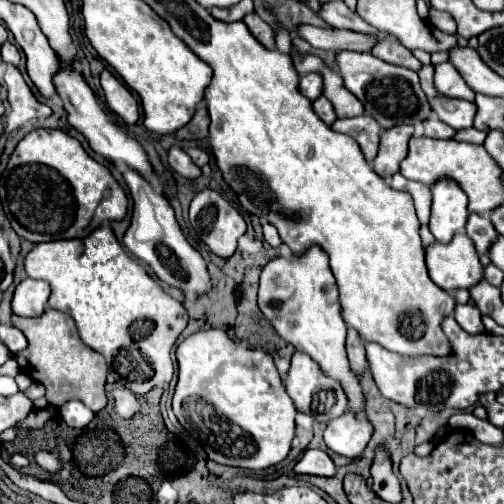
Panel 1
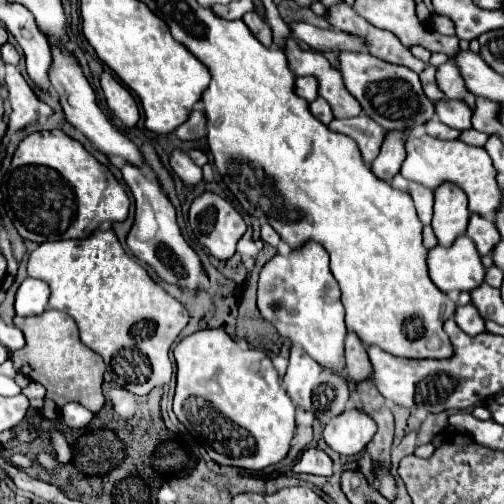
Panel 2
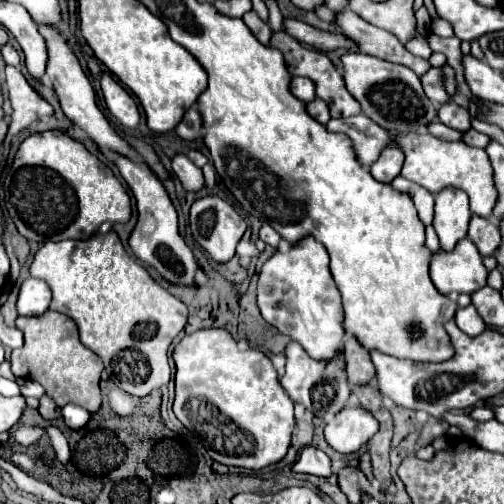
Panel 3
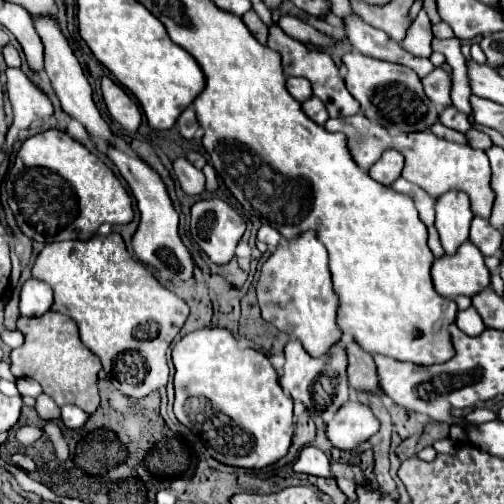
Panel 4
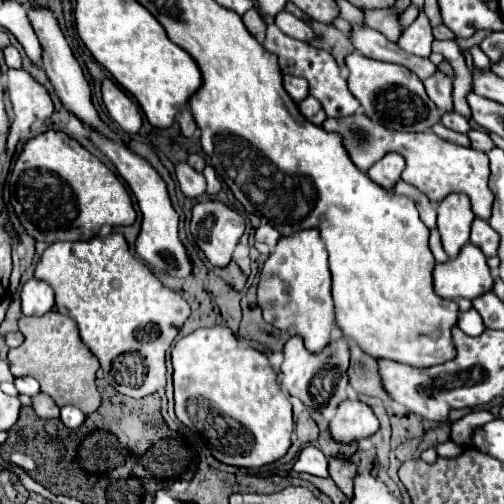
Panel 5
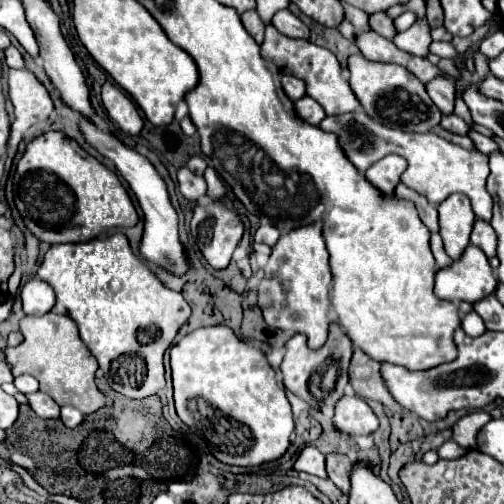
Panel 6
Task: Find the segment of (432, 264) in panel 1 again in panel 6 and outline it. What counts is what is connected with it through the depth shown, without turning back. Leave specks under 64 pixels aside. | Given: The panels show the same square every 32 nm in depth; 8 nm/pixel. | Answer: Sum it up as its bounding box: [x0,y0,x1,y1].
[434,244,496,302]

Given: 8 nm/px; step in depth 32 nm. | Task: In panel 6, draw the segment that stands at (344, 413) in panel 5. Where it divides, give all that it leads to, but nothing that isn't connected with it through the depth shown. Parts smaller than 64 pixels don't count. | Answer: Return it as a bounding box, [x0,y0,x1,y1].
[332,396,378,436]

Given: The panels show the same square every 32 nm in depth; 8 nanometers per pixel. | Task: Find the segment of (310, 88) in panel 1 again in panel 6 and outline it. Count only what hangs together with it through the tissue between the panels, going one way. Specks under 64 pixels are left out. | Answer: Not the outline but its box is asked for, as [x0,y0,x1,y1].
[282,74,306,102]

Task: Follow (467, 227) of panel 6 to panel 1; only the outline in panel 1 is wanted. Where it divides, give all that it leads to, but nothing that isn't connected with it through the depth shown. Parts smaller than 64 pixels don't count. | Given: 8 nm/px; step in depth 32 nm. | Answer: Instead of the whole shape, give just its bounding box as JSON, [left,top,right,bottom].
[430,178,468,242]

